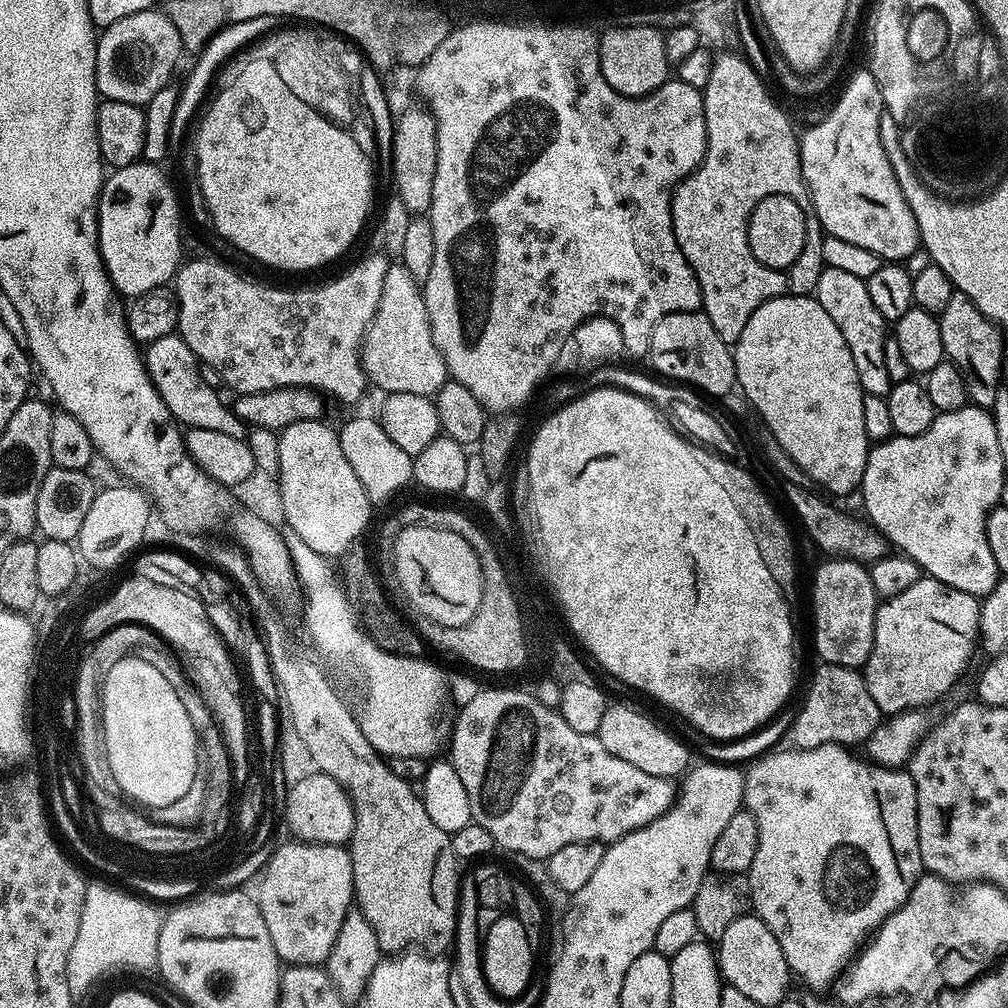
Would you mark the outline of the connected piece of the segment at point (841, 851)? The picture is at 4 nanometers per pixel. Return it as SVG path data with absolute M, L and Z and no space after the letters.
M823 744L817 748L798 748L789 746L785 752L772 750L751 761L744 772L743 807L758 822L758 850L754 850L754 862L750 862L747 870L750 904L755 915L778 938L778 946L782 946L782 954L786 958L789 969L796 972L809 984L812 990L821 990L837 983L838 977L848 967L858 949L879 928L881 922L892 912L904 905L910 890L922 875L920 863L920 847L918 846L918 818L916 817L916 787L914 778L906 770L883 768L873 764L867 758L855 756L843 744Z

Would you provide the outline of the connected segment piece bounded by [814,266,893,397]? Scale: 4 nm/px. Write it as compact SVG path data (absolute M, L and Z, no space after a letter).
M826 266L816 283L814 299L826 314L830 314L830 318L834 318L834 326L842 330L842 338L846 338L846 346L850 346L850 358L854 358L854 370L858 370L862 390L870 396L887 397L893 386L890 374L886 374L884 354L884 342L890 328L882 314L878 314L874 302L870 302L870 290L865 280Z

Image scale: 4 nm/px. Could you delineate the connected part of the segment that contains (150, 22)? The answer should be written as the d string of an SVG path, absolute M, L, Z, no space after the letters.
M150 7L145 12L130 14L99 33L96 41L96 90L105 100L146 105L158 90L169 87L172 71L182 55L182 45L174 22L164 10Z

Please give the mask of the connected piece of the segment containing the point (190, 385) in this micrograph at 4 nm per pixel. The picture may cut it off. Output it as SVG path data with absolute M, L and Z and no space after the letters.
M180 335L158 338L147 345L143 358L152 385L158 390L162 402L166 402L170 414L181 425L202 430L219 430L222 434L230 434L234 438L248 439L248 425L234 415L227 403L220 401L221 393L217 389L206 386L199 358L194 354L194 350L190 350L190 346L186 346Z

